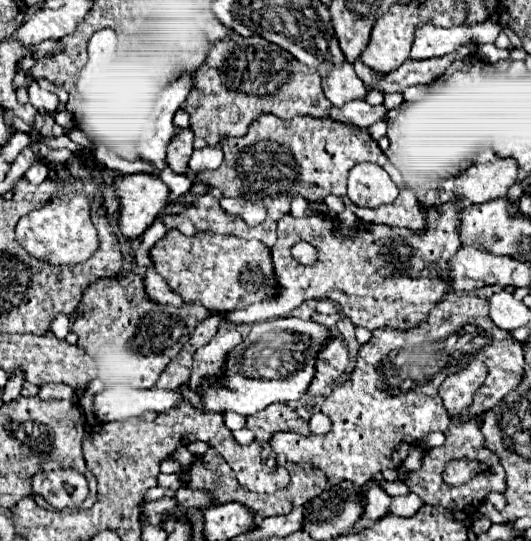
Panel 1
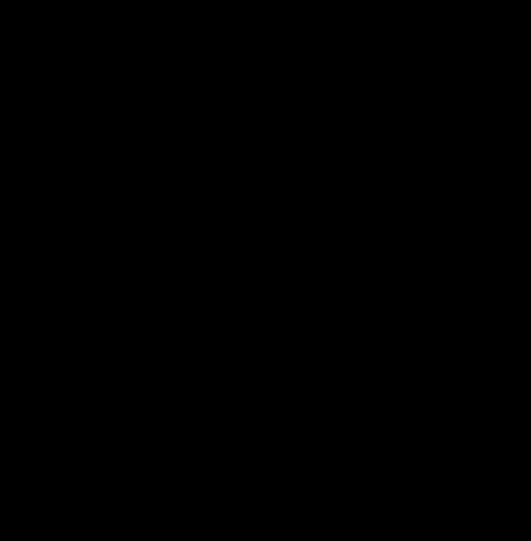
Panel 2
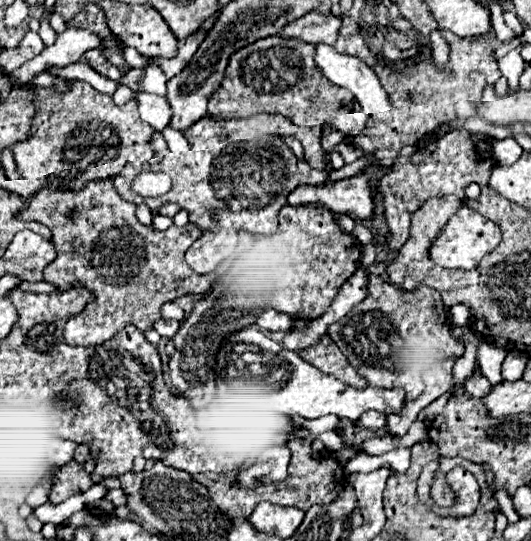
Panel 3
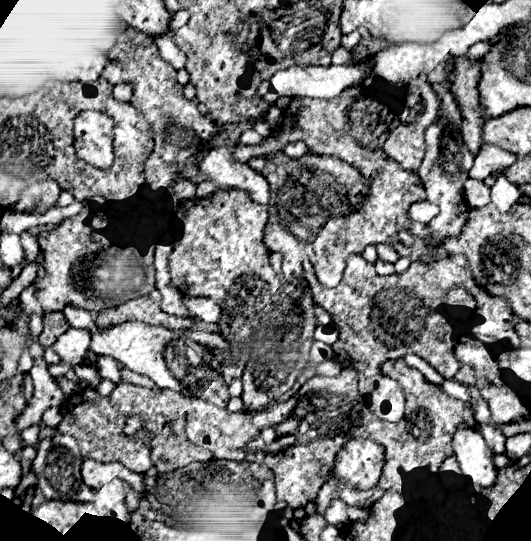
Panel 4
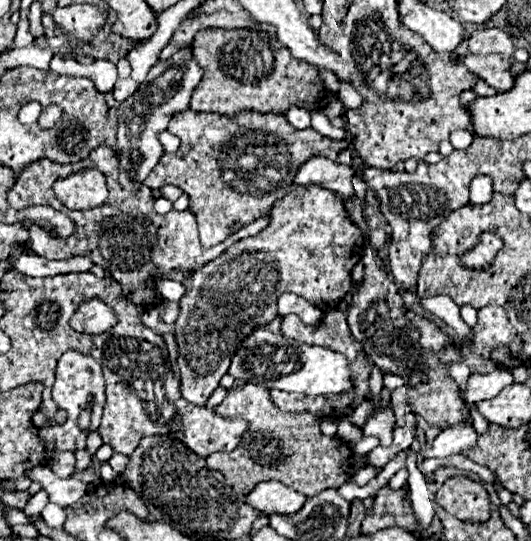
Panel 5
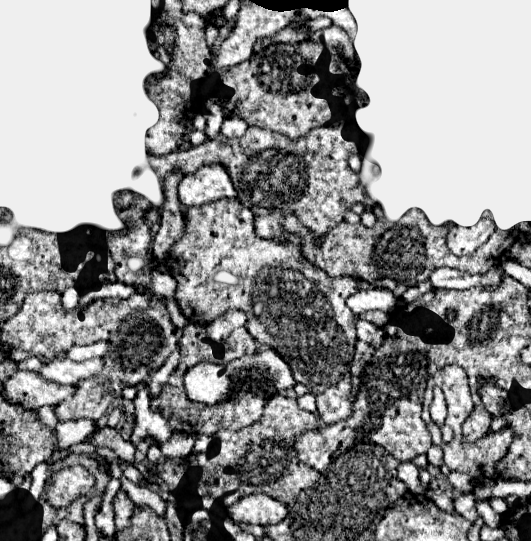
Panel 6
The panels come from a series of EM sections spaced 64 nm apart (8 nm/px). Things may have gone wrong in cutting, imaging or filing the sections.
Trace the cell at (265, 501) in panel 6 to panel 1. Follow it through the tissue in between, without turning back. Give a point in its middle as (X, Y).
(222, 523)

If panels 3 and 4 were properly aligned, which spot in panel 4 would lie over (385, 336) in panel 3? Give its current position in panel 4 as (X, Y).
(109, 262)

